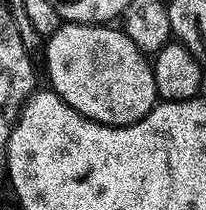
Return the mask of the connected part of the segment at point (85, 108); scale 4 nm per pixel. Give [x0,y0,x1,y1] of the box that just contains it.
[42,24,158,125]

